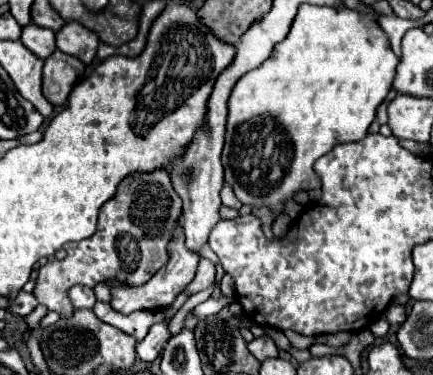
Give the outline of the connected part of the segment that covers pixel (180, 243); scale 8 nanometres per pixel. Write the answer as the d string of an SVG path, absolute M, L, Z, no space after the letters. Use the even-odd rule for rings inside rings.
M177 221L177 227L175 227L175 235L171 237L171 245L169 245L169 261L165 263L163 269L159 269L145 285L125 285L125 283L119 283L119 285L113 285L111 287L111 307L123 315L129 315L137 309L149 309L149 311L161 311L161 309L167 309L175 299L177 295L193 281L195 277L195 271L197 271L197 263L199 263L199 255L189 251L185 247L185 237L183 237L183 229L181 229L181 221Z

